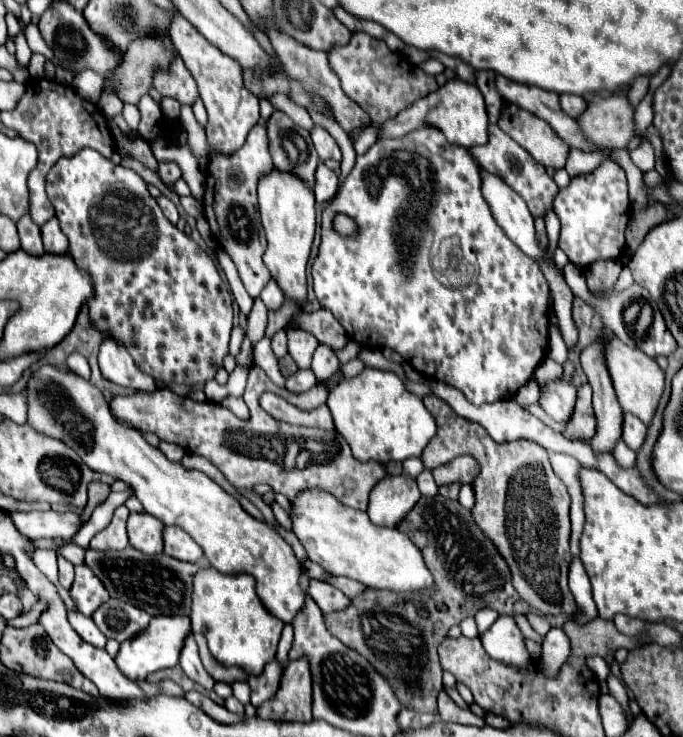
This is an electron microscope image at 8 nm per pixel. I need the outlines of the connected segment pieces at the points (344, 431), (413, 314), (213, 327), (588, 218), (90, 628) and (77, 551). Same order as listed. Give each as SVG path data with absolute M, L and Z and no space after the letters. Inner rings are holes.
M366 366L362 374L340 380L340 384L328 394L326 404L334 416L336 430L350 444L354 458L362 462L404 462L420 456L428 442L436 436L436 422L424 408L422 398L412 394L394 372Z
M420 126L414 132L398 138L398 140L384 140L384 142L378 140L364 156L356 158L356 164L354 164L352 172L348 174L346 182L342 184L338 196L324 208L324 212L322 212L322 242L320 242L318 258L312 262L312 280L314 280L314 292L316 292L318 302L322 304L322 308L326 308L334 314L334 318L344 326L346 334L350 338L354 338L356 344L360 344L362 348L374 348L374 350L378 346L382 346L382 348L388 346L388 348L396 350L414 370L426 372L424 378L444 382L444 384L450 384L450 386L462 390L464 396L476 406L486 404L486 402L496 402L500 398L512 398L518 392L518 388L522 388L530 380L530 374L534 372L538 362L546 356L548 304L550 304L548 282L544 280L538 264L532 262L532 258L528 258L524 252L520 252L520 248L504 234L504 230L492 218L490 208L480 190L482 180L480 180L478 172L480 170L478 170L474 158L468 154L468 150L458 148L458 146L456 146L456 150L452 150L452 144L446 142L444 134L436 126ZM338 212L348 214L356 220L356 224L360 226L360 232L356 238L344 238L338 232L334 232L332 220L334 220L334 214L338 214ZM440 230L448 230L448 234L456 234L462 240L472 242L474 252L478 256L478 266L480 266L478 292L450 292L440 282L434 282L434 272L430 266L430 246L434 242L434 232L440 232Z
M84 148L74 156L60 158L52 166L46 192L62 232L70 240L68 254L92 278L94 296L88 298L90 324L100 334L126 346L136 366L162 386L196 386L212 380L230 352L230 332L234 326L232 296L214 260L162 214L146 182L132 168L114 164L96 150Z
M604 160L594 172L572 178L570 186L560 190L554 200L554 212L560 218L560 250L572 264L586 268L596 260L616 260L624 252L624 232L630 218L628 184L620 164Z
M70 610L68 612L68 622L80 634L80 638L90 642L92 646L96 646L96 648L104 648L106 646L106 636L100 634L100 630L96 628L96 624L92 622L90 616L80 614L78 610Z
M68 542L68 544L64 544L62 548L60 548L60 554L64 554L74 566L78 566L78 564L84 564L84 548L80 548L80 546L76 546L76 544L72 544L72 542Z

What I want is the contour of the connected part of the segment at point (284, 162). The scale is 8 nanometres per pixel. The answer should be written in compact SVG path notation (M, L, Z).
M274 110L274 114L266 122L266 128L274 166L282 172L298 174L300 178L304 178L304 182L312 186L318 166L318 154L312 146L310 132L294 124L280 110Z

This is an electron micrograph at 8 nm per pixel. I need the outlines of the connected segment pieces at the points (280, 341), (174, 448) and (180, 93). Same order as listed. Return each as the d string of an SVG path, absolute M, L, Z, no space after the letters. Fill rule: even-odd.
M278 330L274 336L272 336L272 350L278 358L284 358L288 354L288 348L286 348L286 330Z
M160 442L160 450L166 454L166 458L172 458L174 462L180 462L184 456L184 448L178 444L168 444L168 442Z
M180 58L172 62L168 72L154 74L154 88L160 92L160 96L176 98L180 104L188 106L192 106L198 98L198 86Z

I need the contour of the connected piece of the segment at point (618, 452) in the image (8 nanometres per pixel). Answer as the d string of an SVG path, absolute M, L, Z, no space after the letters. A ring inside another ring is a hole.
M620 440L620 442L618 442L618 446L614 448L612 456L614 456L614 460L616 460L622 468L632 468L632 466L634 466L636 452L634 452L634 450L630 450L628 446L624 446L624 442Z

